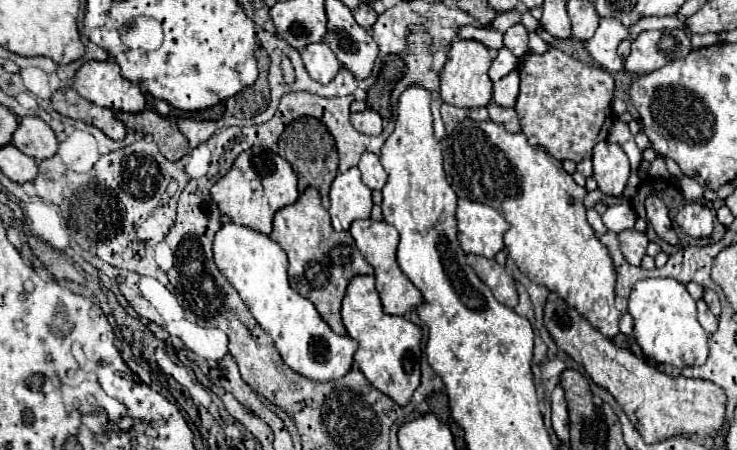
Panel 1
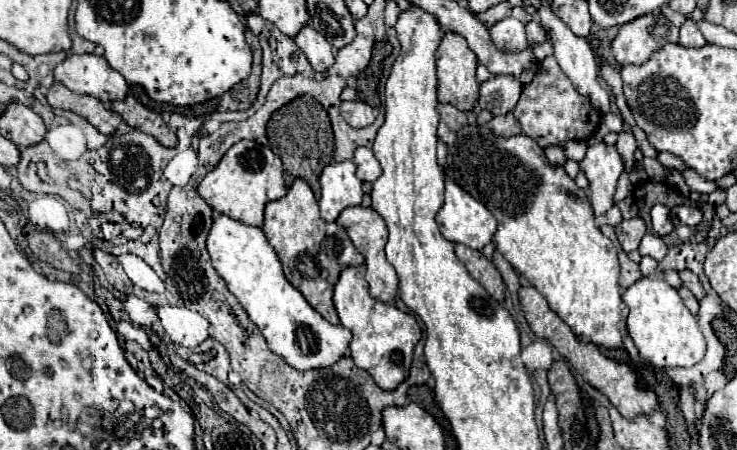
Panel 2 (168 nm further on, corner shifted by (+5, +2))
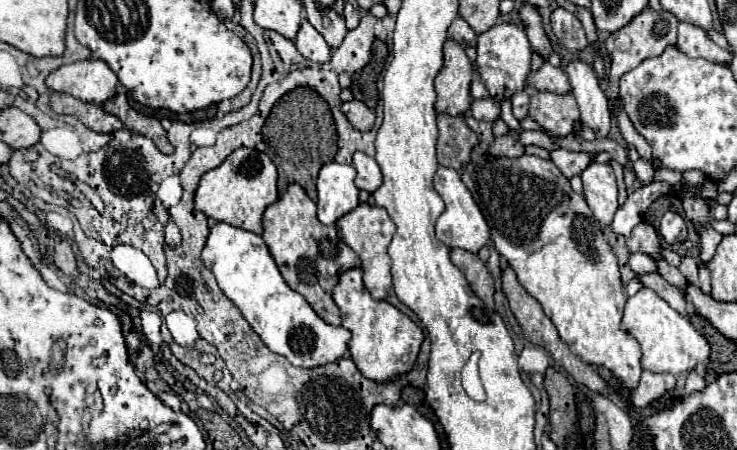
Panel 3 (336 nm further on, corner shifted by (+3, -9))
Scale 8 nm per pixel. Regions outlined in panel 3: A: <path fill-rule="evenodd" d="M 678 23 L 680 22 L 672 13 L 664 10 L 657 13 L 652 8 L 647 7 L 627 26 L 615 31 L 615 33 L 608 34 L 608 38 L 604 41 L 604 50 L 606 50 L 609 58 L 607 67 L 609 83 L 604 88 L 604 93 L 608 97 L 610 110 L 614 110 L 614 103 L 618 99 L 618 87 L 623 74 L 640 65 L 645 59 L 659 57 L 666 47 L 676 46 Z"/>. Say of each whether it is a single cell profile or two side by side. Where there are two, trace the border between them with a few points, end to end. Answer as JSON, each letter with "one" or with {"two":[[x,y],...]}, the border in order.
{"A":"one"}

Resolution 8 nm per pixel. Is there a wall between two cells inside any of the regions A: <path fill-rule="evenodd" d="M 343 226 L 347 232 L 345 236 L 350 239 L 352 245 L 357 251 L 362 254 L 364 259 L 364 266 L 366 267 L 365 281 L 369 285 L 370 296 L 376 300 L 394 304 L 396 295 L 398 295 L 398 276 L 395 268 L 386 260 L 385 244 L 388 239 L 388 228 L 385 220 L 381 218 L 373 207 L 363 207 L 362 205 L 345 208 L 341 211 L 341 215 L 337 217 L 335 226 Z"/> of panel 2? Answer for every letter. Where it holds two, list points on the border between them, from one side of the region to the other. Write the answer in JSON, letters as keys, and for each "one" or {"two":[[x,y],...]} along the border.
{"A":"one"}

